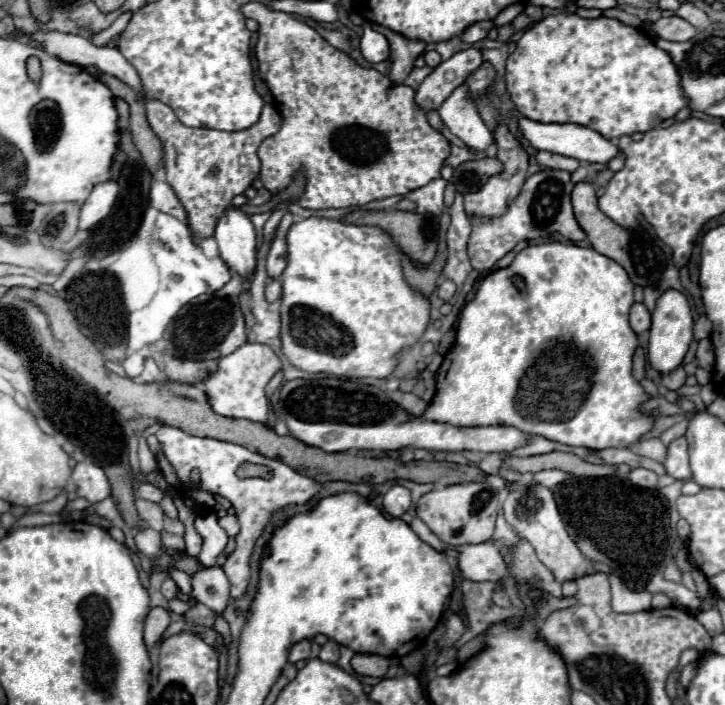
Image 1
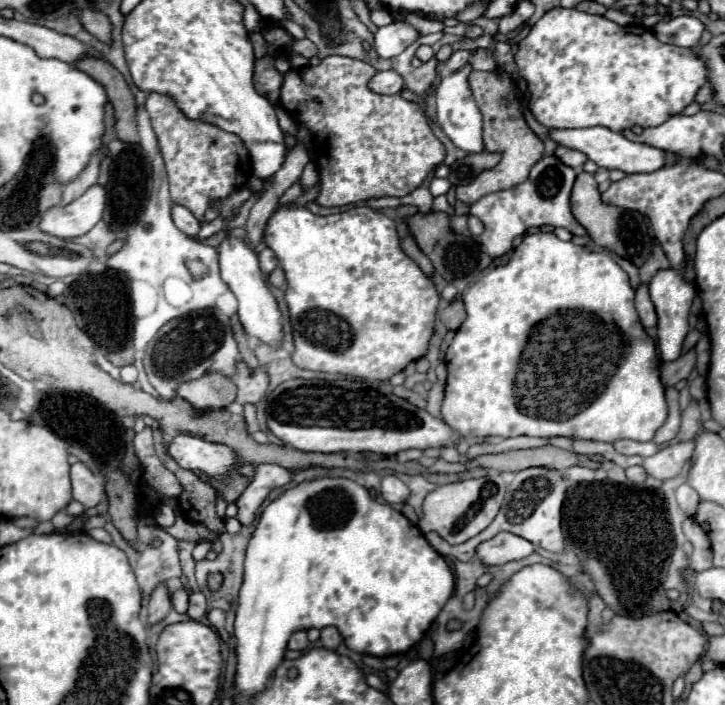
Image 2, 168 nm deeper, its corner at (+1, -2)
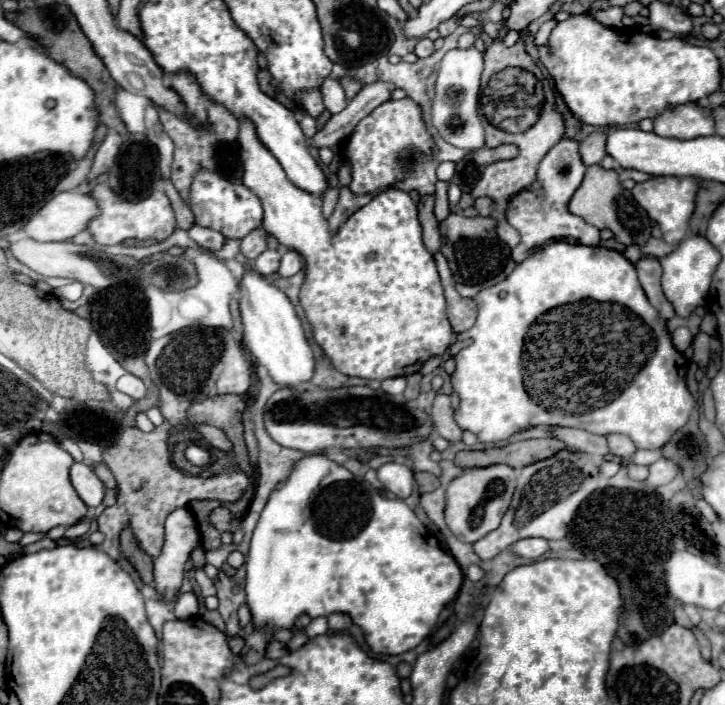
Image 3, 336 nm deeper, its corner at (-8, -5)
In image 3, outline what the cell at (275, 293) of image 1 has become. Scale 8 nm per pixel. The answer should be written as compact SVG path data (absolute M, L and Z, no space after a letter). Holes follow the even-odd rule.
M292 250L284 252L278 274L280 274L280 276L284 276L284 278L288 278L288 276L298 274L300 270L302 270L302 258L300 258L300 254L296 254L296 252L292 252Z

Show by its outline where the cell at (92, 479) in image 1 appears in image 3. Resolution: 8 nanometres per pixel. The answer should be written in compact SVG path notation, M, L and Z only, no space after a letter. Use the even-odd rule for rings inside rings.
M76 462L70 468L70 480L72 480L78 496L84 500L86 506L96 508L96 506L102 504L104 494L106 494L106 488L104 488L102 480L94 474L94 470L88 464Z

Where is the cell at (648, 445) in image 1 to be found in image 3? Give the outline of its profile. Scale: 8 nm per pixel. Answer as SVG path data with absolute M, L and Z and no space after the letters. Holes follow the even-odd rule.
M610 434L608 436L608 446L610 446L610 452L616 454L618 458L622 460L628 460L636 454L636 444L628 438L628 436L622 436L622 434Z

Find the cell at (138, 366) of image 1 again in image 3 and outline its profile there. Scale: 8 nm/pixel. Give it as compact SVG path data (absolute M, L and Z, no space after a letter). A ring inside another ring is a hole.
M124 374L124 376L118 380L116 386L118 386L120 392L124 392L124 394L136 398L136 400L140 400L140 398L146 396L146 386L144 386L144 382L142 382L138 376L134 376L134 374Z

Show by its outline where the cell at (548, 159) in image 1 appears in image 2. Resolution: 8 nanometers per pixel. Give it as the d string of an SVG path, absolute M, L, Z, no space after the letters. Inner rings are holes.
M557 147L555 155L569 167L573 167L575 171L579 171L583 167L583 163L587 161L587 155L583 155L581 151L571 151L569 147Z

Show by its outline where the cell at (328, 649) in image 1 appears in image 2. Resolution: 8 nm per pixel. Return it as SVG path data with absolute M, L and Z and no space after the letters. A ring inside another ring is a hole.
M323 627L321 629L321 643L327 649L337 649L337 645L341 643L341 635L335 627Z

